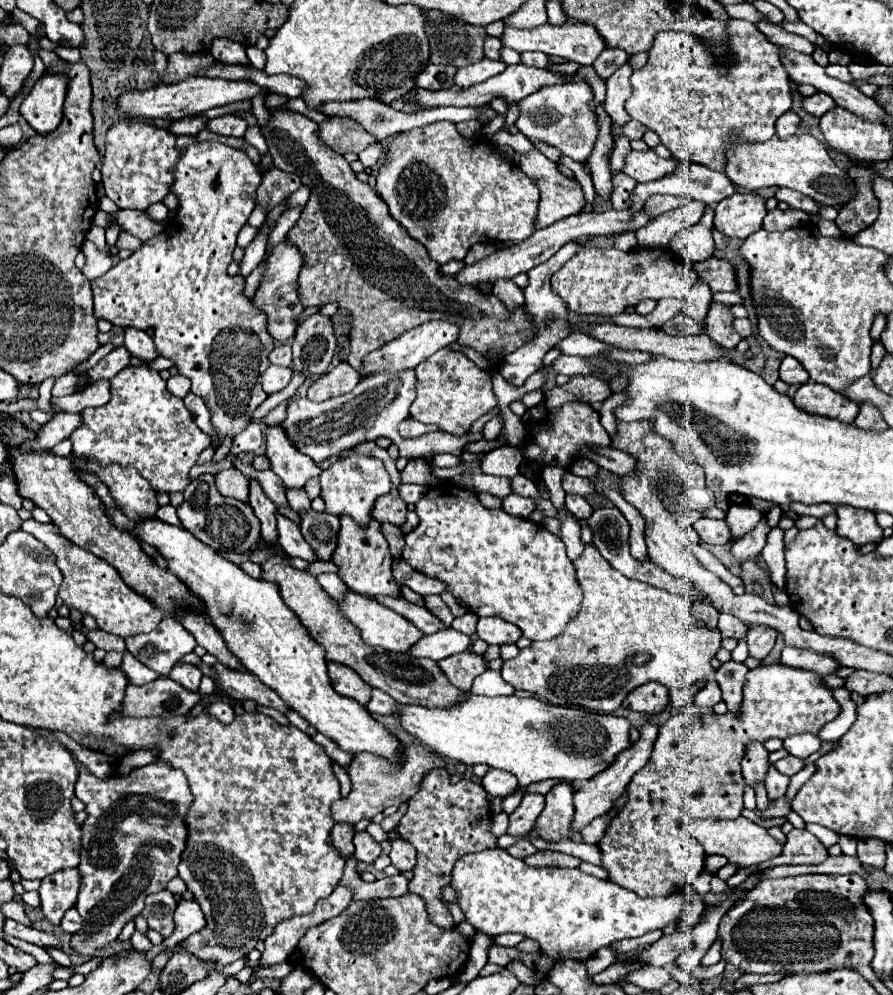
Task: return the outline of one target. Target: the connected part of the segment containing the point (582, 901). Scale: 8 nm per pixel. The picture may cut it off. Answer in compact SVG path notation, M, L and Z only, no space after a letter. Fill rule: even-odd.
M501 848L486 849L476 854L468 854L454 864L452 872L452 888L458 894L458 904L466 914L466 922L470 922L476 930L482 930L488 936L518 932L526 938L532 938L540 944L540 950L554 960L588 960L598 948L624 940L642 936L654 928L664 928L666 924L678 920L686 906L686 896L682 892L670 896L656 898L640 898L634 892L620 888L610 880L600 880L596 876L584 874L580 868L558 868L546 866L536 868L528 866Z

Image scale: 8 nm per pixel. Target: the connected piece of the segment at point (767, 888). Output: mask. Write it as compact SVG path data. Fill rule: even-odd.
M806 874L778 880L762 880L752 888L744 900L738 900L734 908L722 918L718 936L722 938L722 960L738 968L748 966L748 962L770 962L772 972L784 974L814 974L830 972L834 968L850 968L864 964L868 966L874 956L872 934L874 920L862 902L866 894L866 882L858 874L828 876L828 874Z

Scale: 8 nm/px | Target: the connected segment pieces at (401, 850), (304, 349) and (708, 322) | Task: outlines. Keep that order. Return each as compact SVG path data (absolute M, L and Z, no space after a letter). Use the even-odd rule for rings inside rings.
M404 838L392 840L392 850L390 850L390 860L392 864L400 870L412 870L416 864L416 848L412 844L408 844Z
M320 312L308 316L296 330L292 352L292 370L304 372L306 378L322 376L336 352L336 334L330 316L324 316Z
M712 302L704 320L704 330L718 346L726 350L734 350L736 344L742 340L742 336L734 330L732 322L734 322L734 314L730 312L730 306Z

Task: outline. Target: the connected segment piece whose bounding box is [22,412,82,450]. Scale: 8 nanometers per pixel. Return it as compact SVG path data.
M68 412L54 414L54 418L46 426L42 426L42 430L36 434L36 440L24 442L22 450L50 450L58 442L68 438L72 430L80 428L80 422L82 422L80 414L68 414Z

